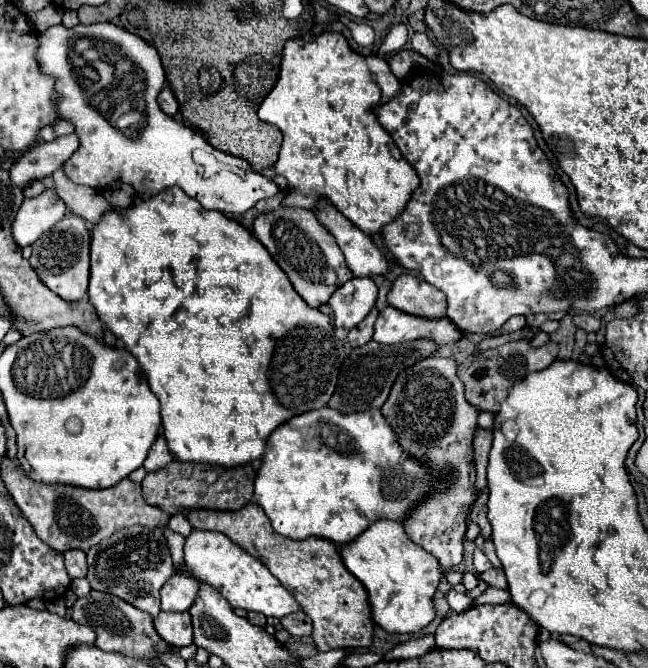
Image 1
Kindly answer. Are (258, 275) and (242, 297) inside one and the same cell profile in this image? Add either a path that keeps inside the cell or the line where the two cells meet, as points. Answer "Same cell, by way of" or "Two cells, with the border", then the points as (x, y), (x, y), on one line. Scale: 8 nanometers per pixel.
Same cell, by way of (254, 287)

